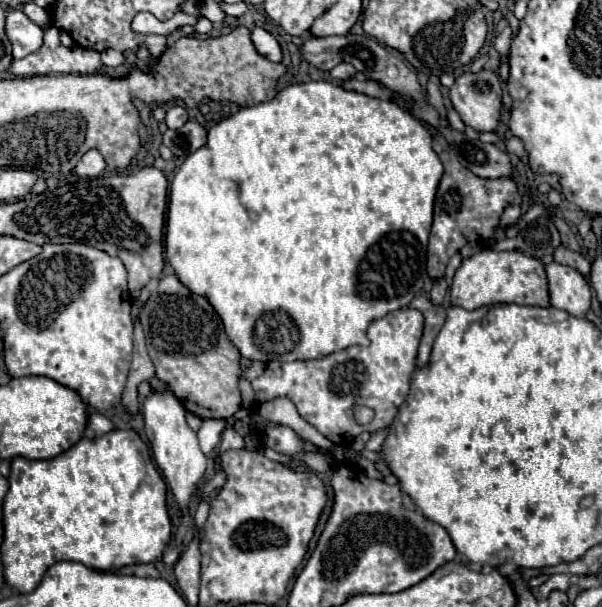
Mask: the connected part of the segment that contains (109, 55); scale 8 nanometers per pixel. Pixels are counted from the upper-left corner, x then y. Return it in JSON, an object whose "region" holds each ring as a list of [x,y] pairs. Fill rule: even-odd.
{"region":[[[103,50],[103,52],[101,52],[101,60],[103,60],[105,66],[109,66],[109,68],[117,68],[117,66],[125,64],[127,58],[125,58],[121,52],[117,52],[117,50]]]}

